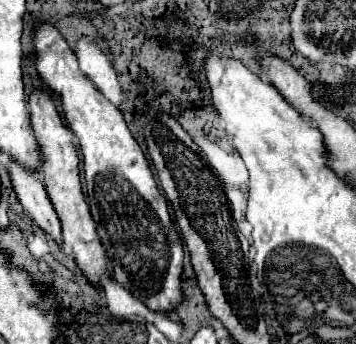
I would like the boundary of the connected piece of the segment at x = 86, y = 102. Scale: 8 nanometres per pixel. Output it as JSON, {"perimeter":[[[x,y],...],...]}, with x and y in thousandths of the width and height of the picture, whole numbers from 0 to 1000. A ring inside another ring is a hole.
{"perimeter":[[[104,64],[93,76],[93,122],[98,122],[98,203],[110,215],[110,233],[126,244],[138,267],[149,267],[166,285],[188,366],[222,407],[256,622],[272,651],[272,674],[289,698],[289,715],[306,738],[323,814],[334,814],[351,837],[362,837],[379,855],[379,866],[390,866],[419,901],[469,907],[492,895],[508,878],[503,814],[508,814],[508,779],[514,779],[508,767],[514,715],[508,715],[508,692],[497,686],[497,657],[486,657],[486,634],[475,622],[469,587],[447,564],[441,529],[419,494],[419,471],[396,424],[368,395],[334,314],[312,302],[261,250],[261,238],[222,203],[211,157],[199,151],[188,116],[171,105],[171,93],[154,76],[132,64]]]}

